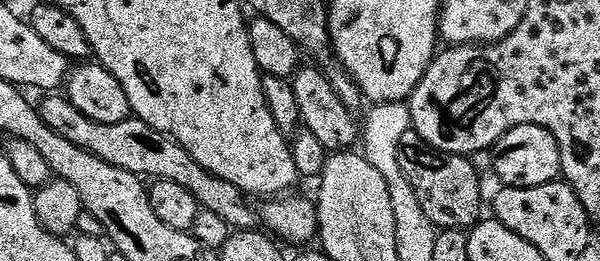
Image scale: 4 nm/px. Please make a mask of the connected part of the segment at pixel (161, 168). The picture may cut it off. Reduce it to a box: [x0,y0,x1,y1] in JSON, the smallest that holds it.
[38,94,257,232]

